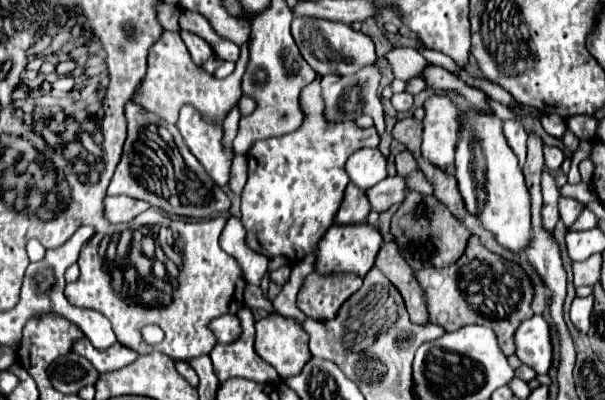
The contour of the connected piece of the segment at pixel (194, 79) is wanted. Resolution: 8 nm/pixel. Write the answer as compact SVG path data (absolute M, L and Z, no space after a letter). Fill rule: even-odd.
M164 32L160 36L158 42L154 42L150 46L148 52L148 72L144 76L144 80L140 82L140 94L136 96L136 102L140 106L144 106L146 110L158 114L162 120L166 122L176 122L178 120L178 112L184 104L192 104L196 106L202 114L208 114L212 118L216 116L226 116L228 110L240 100L242 90L240 90L240 82L242 82L242 72L246 68L246 58L248 58L248 44L242 46L242 54L240 60L236 62L236 70L220 80L216 76L206 74L204 70L200 70L188 56L186 46L182 44L180 32Z

